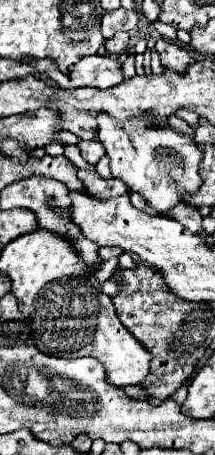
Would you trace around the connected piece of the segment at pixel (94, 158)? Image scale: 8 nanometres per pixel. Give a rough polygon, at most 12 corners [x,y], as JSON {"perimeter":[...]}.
{"perimeter":[[79,140],[85,162],[97,164],[105,156],[99,140]]}

